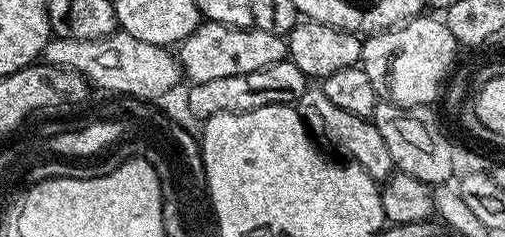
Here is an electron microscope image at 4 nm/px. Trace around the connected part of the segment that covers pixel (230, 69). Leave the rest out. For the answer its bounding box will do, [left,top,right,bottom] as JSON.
[177,22,288,84]

